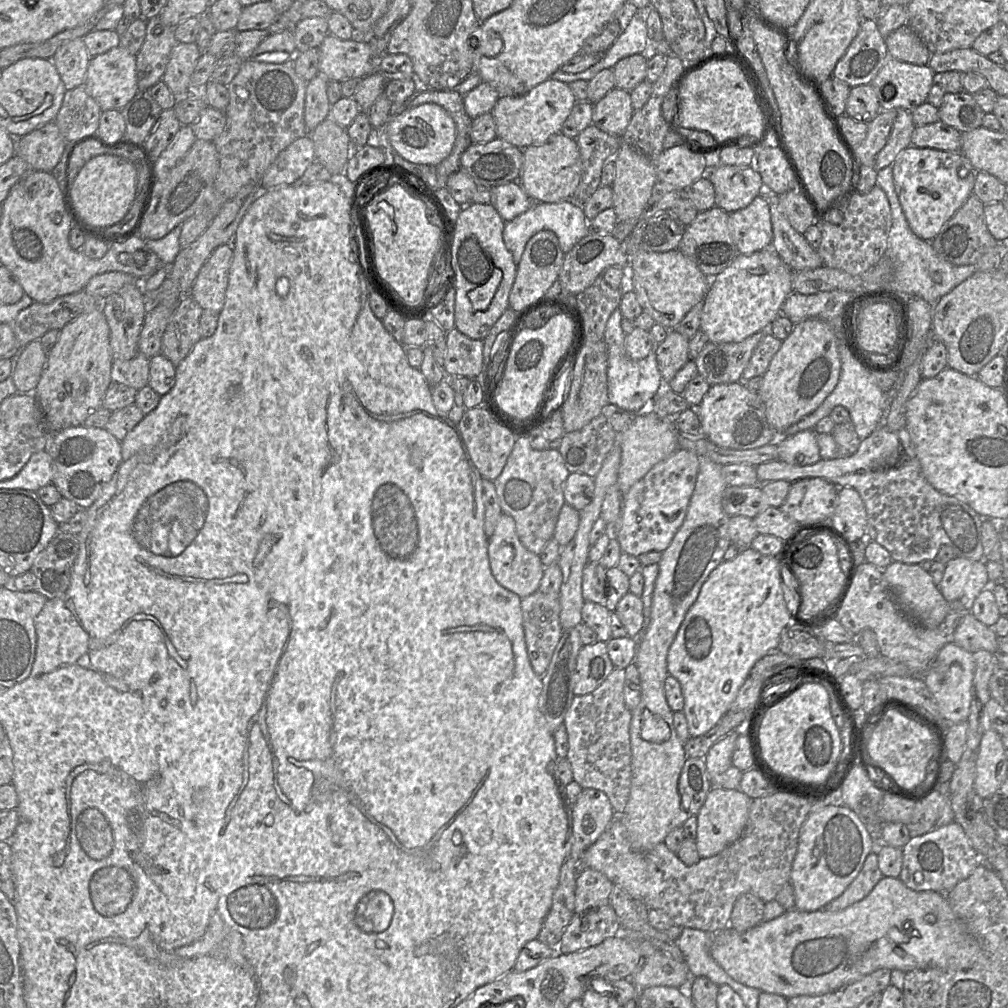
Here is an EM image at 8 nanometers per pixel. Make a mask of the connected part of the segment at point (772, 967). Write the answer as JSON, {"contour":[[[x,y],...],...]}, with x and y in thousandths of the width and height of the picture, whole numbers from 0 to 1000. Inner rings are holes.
{"contour":[[[877,869],[860,890],[834,904],[823,905],[819,903],[811,903],[807,905],[797,905],[791,902],[780,903],[777,908],[762,915],[756,915],[739,925],[731,925],[727,921],[721,920],[715,924],[705,926],[709,926],[709,928],[704,940],[704,946],[710,955],[726,971],[739,978],[753,981],[756,984],[776,987],[780,991],[796,987],[812,988],[820,986],[834,981],[873,960],[881,960],[883,962],[891,961],[898,965],[907,961],[917,961],[921,959],[957,962],[968,954],[973,942],[968,930],[961,924],[959,918],[944,904],[938,887],[928,884],[909,885],[899,880],[892,871]]]}

